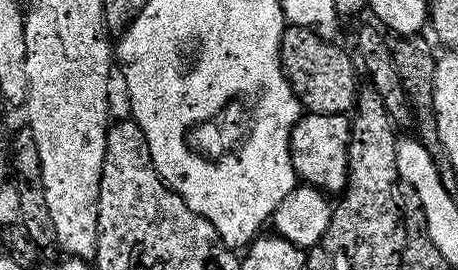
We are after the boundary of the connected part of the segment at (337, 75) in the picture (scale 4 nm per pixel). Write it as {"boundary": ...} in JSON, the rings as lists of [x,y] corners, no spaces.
{"boundary":[[[287,26],[282,34],[280,57],[282,58],[282,72],[290,83],[299,104],[307,112],[332,113],[346,115],[354,106],[358,98],[360,82],[354,76],[356,63],[337,47],[330,43],[329,38],[323,37],[309,27]]]}

